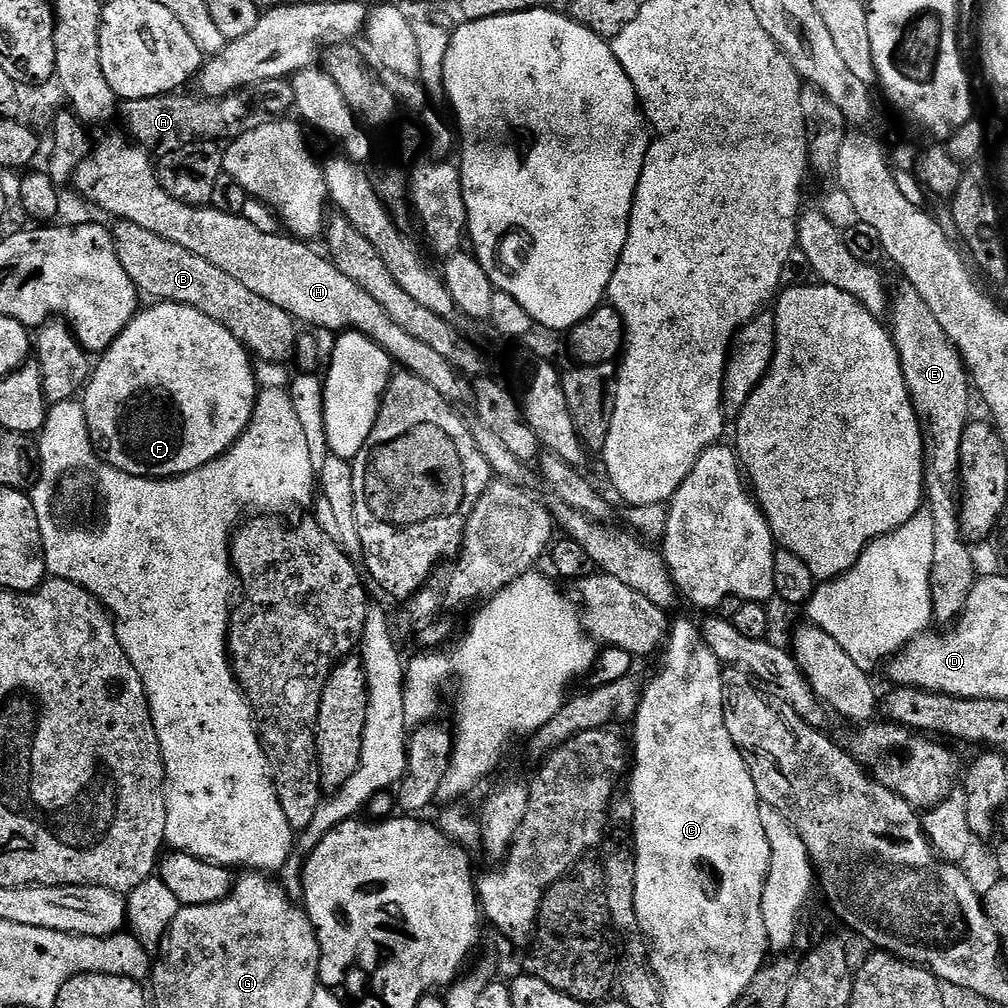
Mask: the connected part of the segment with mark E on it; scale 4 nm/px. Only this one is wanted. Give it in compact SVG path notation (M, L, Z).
M900 282L900 285L896 288L896 293L893 296L891 293L890 312L891 308L890 335L893 345L896 347L896 354L900 359L900 369L904 375L904 381L908 387L916 417L920 420L920 430L924 434L924 498L926 511L931 514L934 522L934 566L930 578L932 615L937 625L940 623L948 626L964 611L970 590L976 585L978 579L976 564L972 561L971 550L968 549L971 547L965 541L958 515L958 485L962 480L960 443L966 440L966 429L970 423L970 417L968 417L970 377L959 352L948 341L946 330L942 330L942 326L938 326L938 318L934 318L930 306L926 306L922 294L918 294L918 290L914 290L912 284Z

